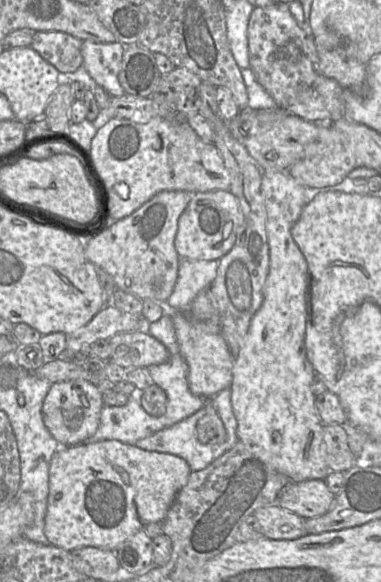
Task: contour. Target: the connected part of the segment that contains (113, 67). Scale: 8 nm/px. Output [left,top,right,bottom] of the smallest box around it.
[81,40,125,97]

